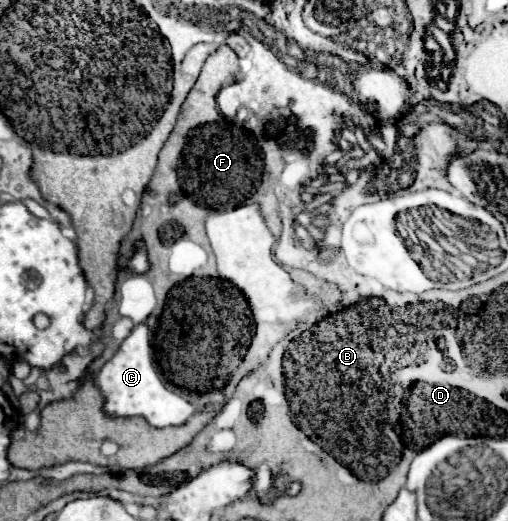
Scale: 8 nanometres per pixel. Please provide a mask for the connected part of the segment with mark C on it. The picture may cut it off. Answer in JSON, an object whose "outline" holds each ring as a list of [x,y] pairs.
{"outline":[[[136,325],[132,333],[124,339],[118,353],[102,367],[102,371],[96,377],[96,385],[100,385],[100,393],[104,399],[102,411],[106,417],[144,417],[152,427],[164,429],[182,425],[188,421],[188,407],[190,407],[191,393],[176,391],[176,387],[170,387],[170,381],[166,379],[154,358],[151,345],[151,332],[146,325]]]}

